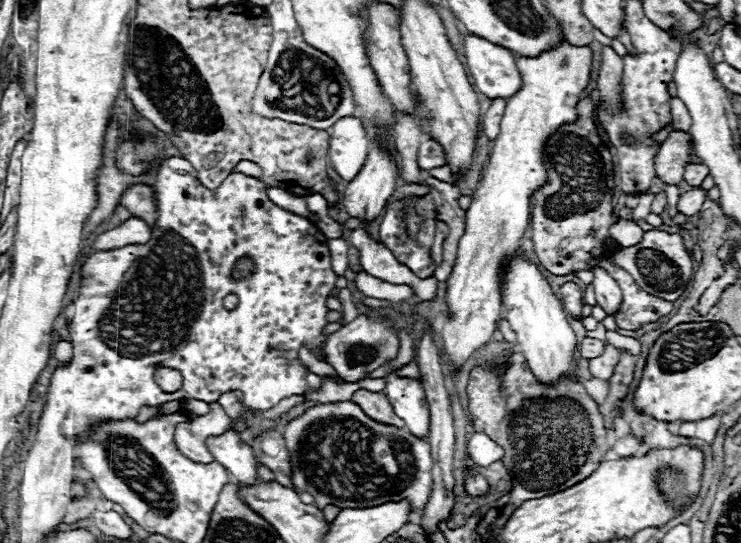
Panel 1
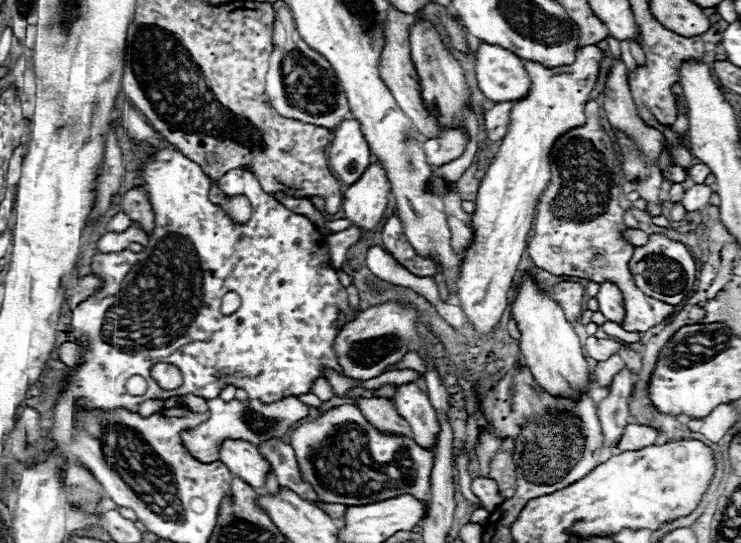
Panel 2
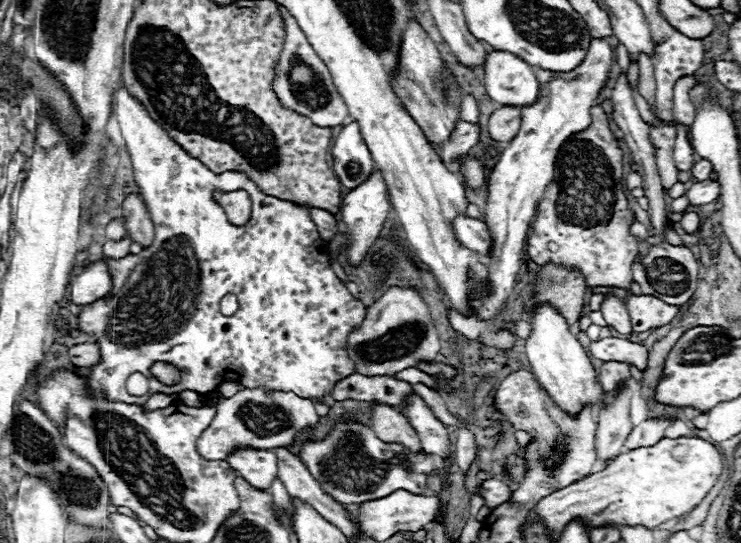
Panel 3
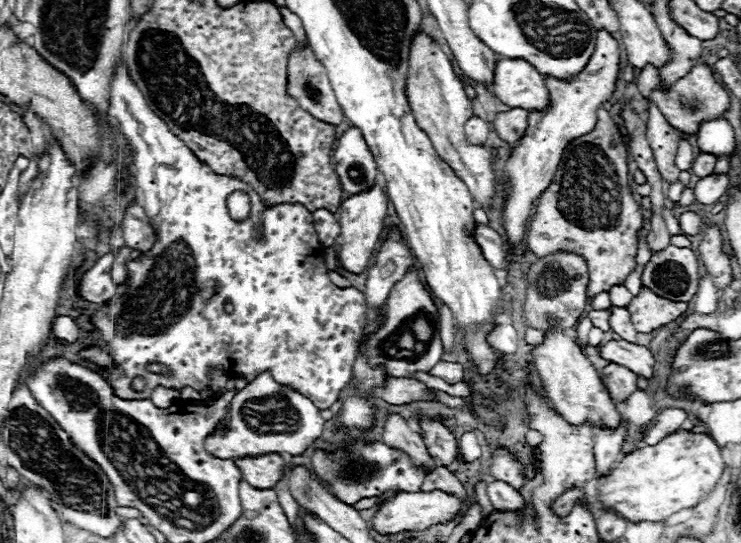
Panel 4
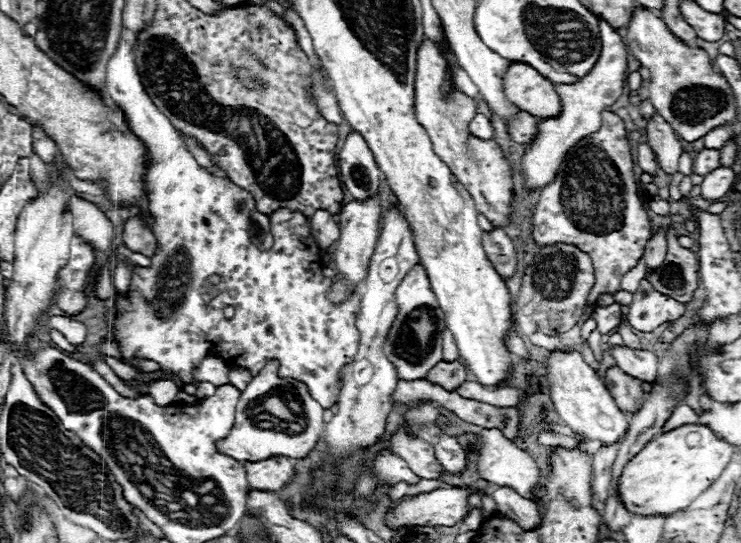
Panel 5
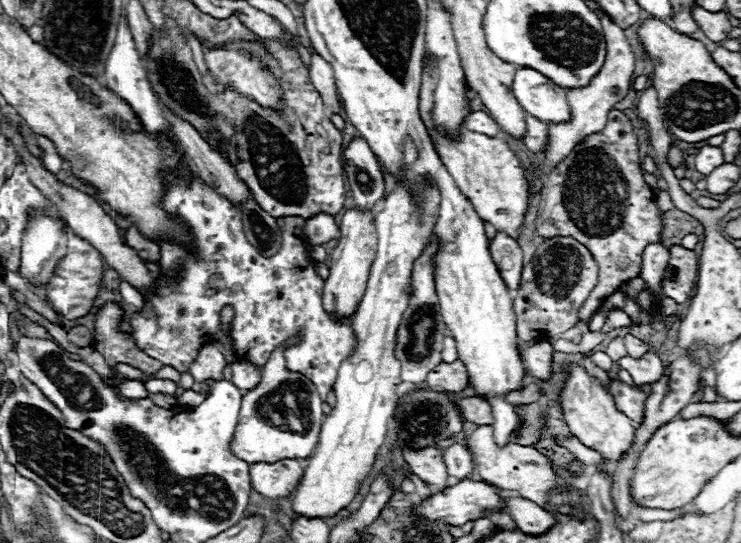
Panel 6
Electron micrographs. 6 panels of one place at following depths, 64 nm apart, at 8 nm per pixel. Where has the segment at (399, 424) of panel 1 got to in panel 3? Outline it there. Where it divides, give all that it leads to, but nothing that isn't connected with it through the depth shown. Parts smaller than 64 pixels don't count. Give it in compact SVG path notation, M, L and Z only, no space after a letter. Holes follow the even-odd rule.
M374 406L374 432L384 442L400 442L412 452L422 452L422 444L416 430L410 426L408 418L392 406Z

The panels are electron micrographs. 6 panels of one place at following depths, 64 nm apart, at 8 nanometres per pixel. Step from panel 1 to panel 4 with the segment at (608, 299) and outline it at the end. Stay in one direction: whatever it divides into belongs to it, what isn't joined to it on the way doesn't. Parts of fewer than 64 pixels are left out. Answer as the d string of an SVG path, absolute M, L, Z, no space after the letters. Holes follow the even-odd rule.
M612 308L612 316L610 316L610 326L616 334L620 334L622 340L636 344L636 330L630 322L630 314L626 308Z

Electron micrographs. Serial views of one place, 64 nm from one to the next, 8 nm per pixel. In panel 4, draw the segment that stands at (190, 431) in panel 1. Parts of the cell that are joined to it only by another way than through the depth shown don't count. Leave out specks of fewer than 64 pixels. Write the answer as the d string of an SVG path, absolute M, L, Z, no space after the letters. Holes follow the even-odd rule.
M264 372L260 374L260 378L252 380L244 390L240 390L232 404L230 404L230 424L228 430L224 434L216 432L210 438L206 438L206 450L218 458L244 458L244 456L262 456L262 454L302 454L308 446L314 444L316 438L322 436L324 430L324 418L320 416L320 408L316 408L316 404L306 398L304 394L300 394L298 390L278 384L272 374Z

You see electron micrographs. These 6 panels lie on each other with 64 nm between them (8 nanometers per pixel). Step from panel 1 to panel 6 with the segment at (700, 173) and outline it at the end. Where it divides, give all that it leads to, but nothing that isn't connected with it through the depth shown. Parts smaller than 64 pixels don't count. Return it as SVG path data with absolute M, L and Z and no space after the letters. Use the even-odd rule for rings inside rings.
M702 146L698 156L694 158L694 168L704 176L708 176L720 164L724 164L724 156L718 146Z

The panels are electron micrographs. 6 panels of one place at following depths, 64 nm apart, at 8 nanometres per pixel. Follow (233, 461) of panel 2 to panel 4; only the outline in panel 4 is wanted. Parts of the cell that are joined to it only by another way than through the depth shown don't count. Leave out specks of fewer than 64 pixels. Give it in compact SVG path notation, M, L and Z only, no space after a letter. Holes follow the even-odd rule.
M266 454L266 456L256 456L256 458L238 458L234 460L236 466L240 468L244 480L258 488L274 488L282 476L284 476L284 458L280 454Z

